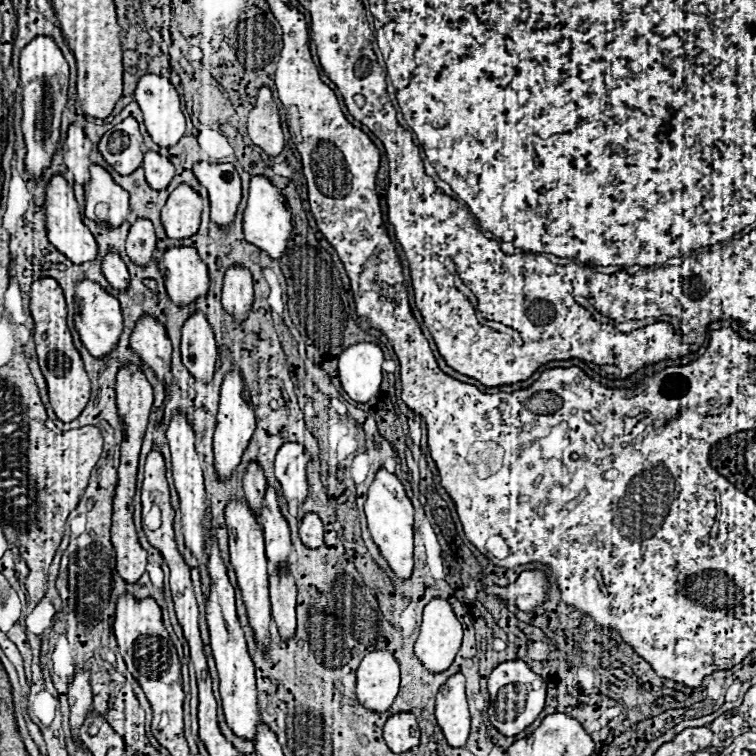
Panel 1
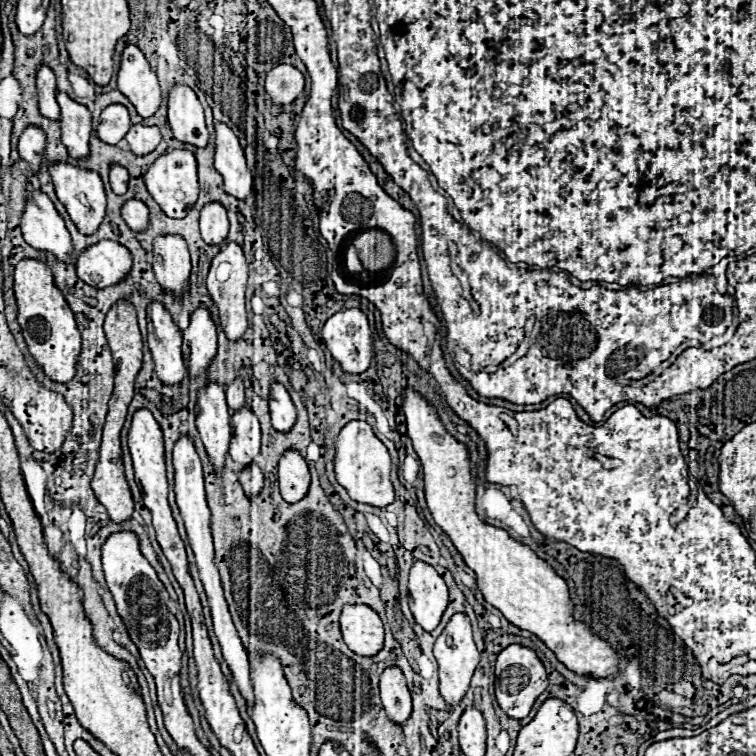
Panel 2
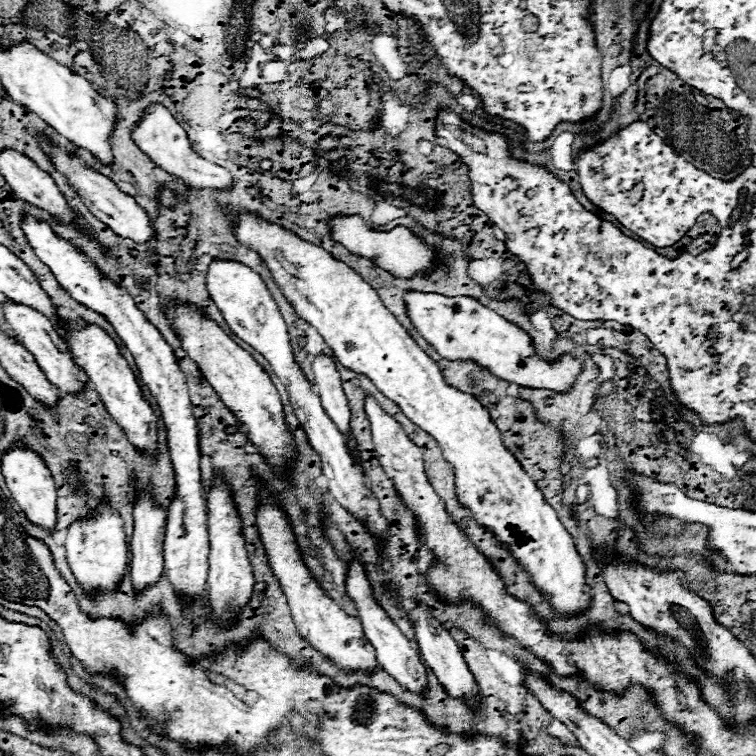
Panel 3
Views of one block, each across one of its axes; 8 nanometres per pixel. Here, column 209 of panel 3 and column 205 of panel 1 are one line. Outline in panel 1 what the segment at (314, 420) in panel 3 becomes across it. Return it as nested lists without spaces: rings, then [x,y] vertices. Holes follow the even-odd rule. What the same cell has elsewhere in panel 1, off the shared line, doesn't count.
[[[168,248],[158,258],[158,270],[164,278],[168,296],[176,304],[190,304],[210,288],[208,268],[200,260],[196,248]]]

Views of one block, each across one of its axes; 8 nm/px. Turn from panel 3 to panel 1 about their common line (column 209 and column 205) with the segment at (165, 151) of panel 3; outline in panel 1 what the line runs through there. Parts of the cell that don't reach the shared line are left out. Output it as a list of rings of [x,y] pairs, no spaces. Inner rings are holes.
[[[196,162],[192,166],[198,182],[208,188],[210,206],[212,206],[212,222],[226,226],[234,220],[236,208],[242,198],[240,176],[232,164],[212,164],[212,162]]]

